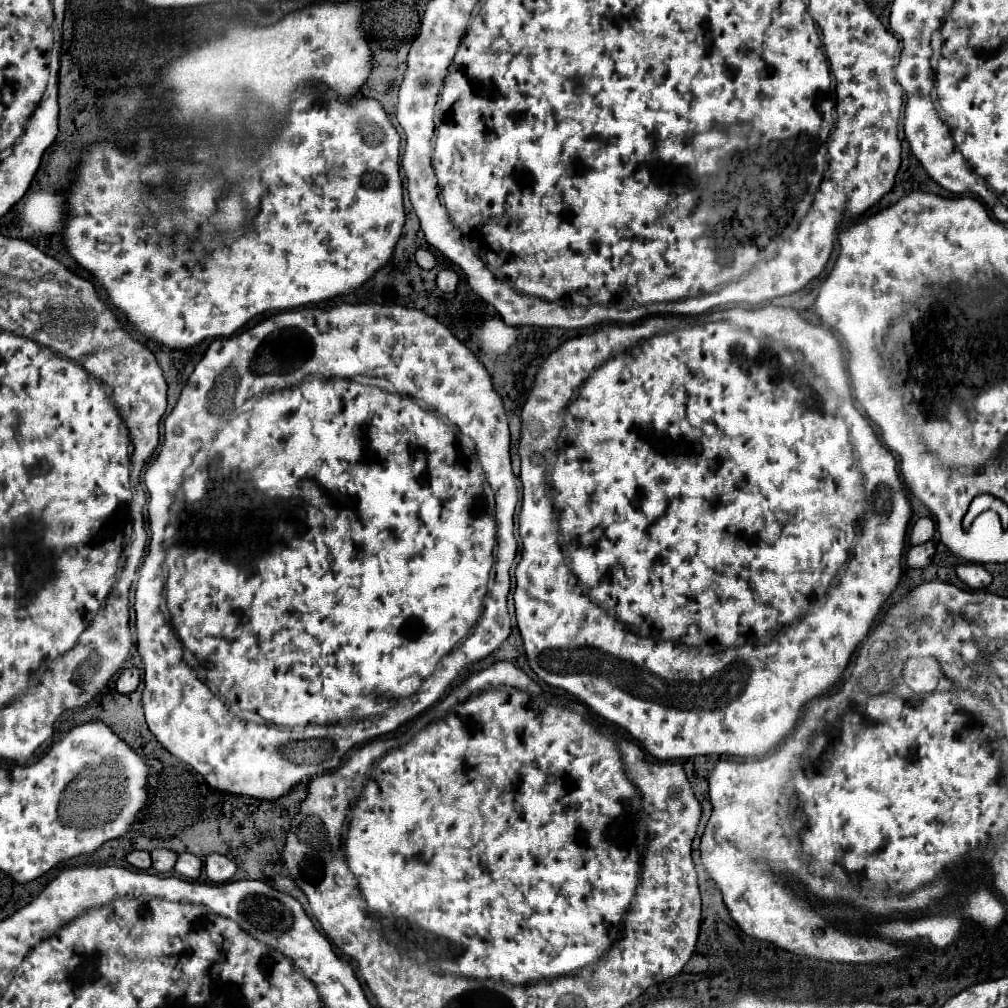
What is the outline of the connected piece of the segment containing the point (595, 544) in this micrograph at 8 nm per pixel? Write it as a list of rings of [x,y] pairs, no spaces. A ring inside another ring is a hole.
[[[768,300],[768,302],[764,302],[764,303],[762,303],[762,304],[758,304],[758,306],[754,306],[754,307],[753,307],[753,304],[752,304],[752,306],[742,306],[742,304],[728,304],[728,306],[723,306],[723,307],[721,307],[721,308],[720,308],[720,307],[718,307],[718,308],[714,308],[714,309],[712,309],[712,310],[710,310],[710,311],[708,311],[708,312],[707,312],[707,313],[708,313],[708,314],[707,314],[707,318],[706,318],[706,316],[703,316],[703,317],[702,317],[702,324],[700,324],[700,323],[699,323],[699,324],[698,324],[698,323],[696,323],[696,324],[695,324],[695,325],[693,325],[693,326],[687,326],[687,327],[684,327],[684,328],[679,328],[679,329],[676,329],[676,330],[674,330],[674,328],[676,328],[676,326],[682,326],[682,320],[680,320],[680,318],[678,318],[678,316],[674,316],[674,318],[672,318],[672,316],[670,316],[670,318],[668,318],[668,316],[654,316],[654,318],[648,318],[648,320],[642,320],[642,322],[640,322],[640,324],[628,324],[628,326],[618,326],[618,324],[604,324],[604,326],[600,326],[600,328],[598,328],[598,330],[596,330],[596,332],[592,332],[592,334],[584,334],[584,336],[578,336],[578,338],[572,338],[572,340],[568,340],[568,342],[566,342],[566,344],[562,344],[562,346],[560,346],[560,348],[558,348],[558,350],[556,350],[556,352],[552,352],[552,354],[550,354],[550,356],[548,356],[548,358],[546,358],[546,362],[544,362],[544,364],[542,364],[542,368],[540,368],[540,372],[538,372],[538,376],[536,376],[536,382],[534,382],[534,386],[532,386],[532,392],[530,392],[530,396],[528,396],[528,402],[526,402],[526,404],[524,404],[524,408],[522,408],[522,438],[520,438],[520,448],[518,448],[518,452],[520,452],[520,458],[522,458],[522,474],[520,474],[520,480],[522,480],[522,484],[524,484],[524,500],[522,500],[522,512],[520,512],[520,538],[522,538],[522,544],[524,544],[524,548],[522,548],[522,560],[520,560],[520,564],[518,564],[518,568],[516,568],[516,592],[514,592],[514,602],[516,602],[516,620],[518,620],[518,628],[520,628],[520,634],[522,634],[522,640],[524,640],[524,648],[526,648],[526,656],[528,656],[528,664],[530,664],[530,668],[532,668],[532,670],[534,670],[534,672],[536,672],[536,674],[538,674],[538,676],[540,676],[540,678],[542,678],[542,680],[544,680],[544,682],[548,682],[548,684],[550,684],[550,686],[556,686],[556,688],[562,688],[562,690],[566,690],[566,692],[570,692],[570,694],[574,694],[574,696],[576,696],[576,698],[580,698],[580,700],[582,700],[582,702],[586,702],[586,704],[588,704],[588,706],[590,706],[590,708],[592,708],[592,710],[594,710],[594,712],[596,712],[596,714],[600,714],[600,716],[602,716],[602,718],[606,718],[606,720],[610,720],[610,722],[614,722],[614,724],[618,724],[618,726],[622,726],[622,728],[624,728],[624,730],[628,730],[628,732],[630,732],[630,734],[632,734],[632,736],[634,736],[634,738],[636,738],[636,740],[638,740],[638,742],[640,742],[640,744],[642,744],[642,746],[644,746],[644,748],[646,748],[646,752],[648,752],[648,754],[650,754],[650,756],[654,756],[654,758],[658,758],[658,760],[678,760],[678,758],[692,758],[692,756],[702,756],[702,754],[718,754],[718,756],[722,756],[722,754],[724,754],[724,756],[738,756],[738,758],[756,758],[756,756],[762,756],[762,754],[766,754],[766,752],[768,752],[768,750],[772,750],[772,748],[774,748],[774,746],[776,746],[776,744],[778,744],[778,742],[780,742],[780,740],[782,740],[782,738],[784,738],[784,736],[788,736],[788,734],[790,734],[790,732],[792,732],[792,730],[794,730],[794,726],[796,726],[796,720],[798,720],[798,716],[800,716],[800,710],[802,710],[802,708],[804,708],[804,704],[806,704],[806,702],[810,702],[810,700],[812,700],[812,698],[816,698],[816,696],[820,696],[820,694],[826,694],[826,692],[828,692],[828,690],[830,690],[830,688],[832,688],[832,686],[834,686],[834,684],[836,684],[836,682],[838,682],[838,680],[840,680],[840,676],[842,676],[842,672],[844,672],[844,668],[846,668],[846,666],[848,666],[848,662],[850,662],[850,658],[852,658],[852,654],[854,654],[854,650],[856,650],[856,648],[858,648],[858,644],[860,644],[860,642],[862,642],[862,640],[864,640],[864,638],[866,638],[866,636],[868,636],[868,632],[870,632],[870,626],[872,626],[872,620],[874,620],[874,616],[876,616],[876,614],[878,614],[878,610],[880,610],[880,608],[882,608],[882,604],[884,604],[884,600],[886,600],[886,598],[888,598],[888,596],[890,596],[890,592],[892,592],[892,590],[894,590],[894,588],[896,588],[896,586],[898,586],[898,582],[900,582],[900,580],[898,580],[898,574],[902,574],[902,572],[900,572],[900,560],[902,560],[902,550],[904,550],[904,540],[906,540],[906,530],[908,530],[908,522],[910,522],[910,518],[912,518],[912,510],[910,510],[910,502],[908,502],[908,496],[906,496],[906,490],[904,490],[904,484],[902,484],[902,480],[900,480],[900,474],[898,474],[898,470],[896,470],[896,458],[894,458],[894,456],[892,456],[892,454],[890,454],[890,450],[888,450],[888,448],[884,448],[884,446],[882,446],[882,442],[880,442],[880,440],[878,440],[878,436],[876,436],[876,434],[874,434],[874,430],[872,430],[872,426],[870,426],[870,422],[868,422],[868,420],[866,420],[866,418],[864,418],[864,416],[862,416],[862,414],[860,414],[860,412],[859,412],[859,411],[858,411],[858,410],[857,410],[857,408],[856,408],[856,407],[855,407],[855,405],[854,405],[854,400],[853,400],[853,396],[852,396],[852,393],[851,393],[851,391],[850,391],[850,384],[848,384],[848,374],[846,374],[846,366],[844,366],[844,358],[842,358],[842,348],[840,348],[840,342],[838,342],[838,340],[836,340],[836,336],[834,336],[834,334],[832,334],[832,332],[830,332],[830,330],[828,330],[828,328],[824,328],[824,326],[814,326],[814,324],[810,324],[810,322],[806,322],[806,320],[804,320],[804,318],[802,318],[802,316],[800,316],[800,314],[798,314],[798,312],[796,312],[796,310],[792,310],[792,308],[776,308],[776,306],[772,306],[772,300]],[[720,322],[728,322],[728,324],[730,324],[730,326],[732,326],[732,328],[734,328],[734,330],[744,330],[744,332],[748,332],[748,334],[744,334],[744,332],[734,332],[734,330],[730,330],[730,326],[722,326],[722,324],[720,324]],[[656,330],[672,330],[672,332],[668,332],[668,334],[662,334],[662,336],[654,336],[654,338],[652,338],[652,334],[656,334]],[[568,402],[570,402],[570,406],[568,406],[568,408],[566,408],[566,414],[564,414],[564,421],[563,421],[563,423],[564,423],[564,425],[563,425],[563,426],[562,426],[562,432],[560,432],[560,410],[564,410],[564,406],[566,406],[566,404],[568,404]],[[554,506],[556,506],[556,508],[557,508],[557,514],[559,514],[559,513],[560,513],[560,520],[558,520],[558,521],[557,521],[557,520],[556,520],[556,518],[555,518],[555,516],[554,516],[554,515],[555,515],[555,511],[556,511],[556,509],[555,509],[555,507],[554,507]],[[824,594],[826,594],[826,598],[824,598],[824,604],[822,604],[822,606],[818,606],[818,608],[814,608],[814,610],[810,610],[810,612],[808,612],[808,606],[812,606],[812,604],[814,604],[814,602],[818,602],[818,600],[820,600],[820,598],[822,598],[822,596],[824,596]],[[768,634],[776,634],[776,636],[772,636],[772,638],[770,638],[770,642],[756,642],[756,644],[746,644],[746,642],[754,642],[754,640],[758,640],[758,638],[762,638],[762,636],[768,636]],[[704,644],[716,644],[716,646],[724,646],[724,650],[720,650],[720,652],[714,652],[714,654],[702,654],[702,652],[698,652],[698,650],[696,650],[696,652],[694,652],[694,650],[688,650],[688,646],[704,646]]]

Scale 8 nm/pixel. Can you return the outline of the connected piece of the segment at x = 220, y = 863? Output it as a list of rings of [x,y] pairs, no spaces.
[[[208,854],[204,860],[204,868],[206,868],[208,878],[216,884],[228,882],[236,872],[236,864],[222,854]]]

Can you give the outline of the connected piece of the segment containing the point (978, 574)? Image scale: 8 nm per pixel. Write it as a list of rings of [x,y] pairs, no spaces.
[[[962,564],[956,568],[956,574],[972,590],[986,588],[992,582],[992,576],[984,570],[984,566],[978,566],[978,564]]]

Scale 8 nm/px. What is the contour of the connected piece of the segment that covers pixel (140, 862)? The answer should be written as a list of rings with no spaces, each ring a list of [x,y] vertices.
[[[134,850],[134,852],[130,852],[130,854],[126,856],[126,860],[128,860],[134,868],[138,868],[138,870],[148,870],[148,868],[152,866],[152,860],[150,860],[150,854],[148,854],[148,852],[138,852],[138,850]]]

